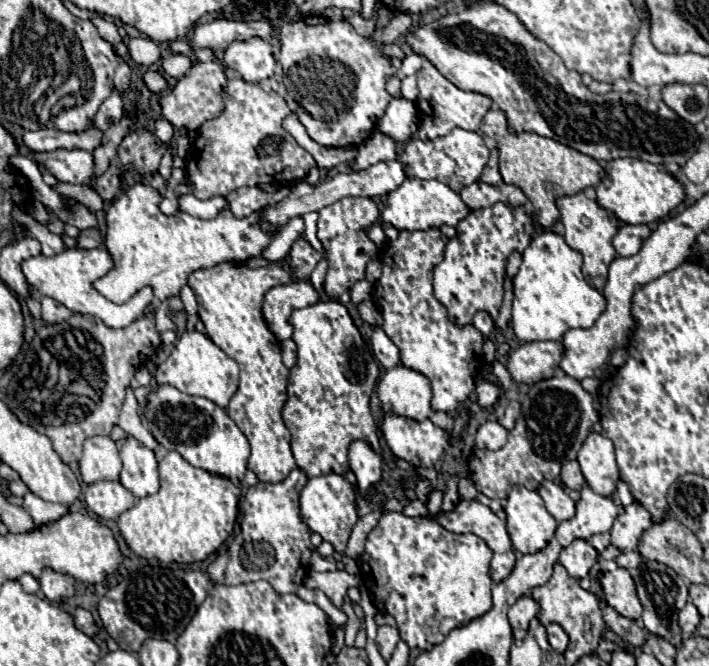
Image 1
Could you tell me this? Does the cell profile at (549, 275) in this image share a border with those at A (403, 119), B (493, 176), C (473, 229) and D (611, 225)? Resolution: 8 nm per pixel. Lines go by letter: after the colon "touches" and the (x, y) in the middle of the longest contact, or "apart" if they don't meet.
A: apart
B: apart
C: touches (530, 241)
D: touches (582, 264)

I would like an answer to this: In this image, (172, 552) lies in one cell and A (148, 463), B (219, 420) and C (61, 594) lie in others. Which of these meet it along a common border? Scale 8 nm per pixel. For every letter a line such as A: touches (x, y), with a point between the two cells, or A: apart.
A: touches (158, 480)
B: touches (201, 467)
C: apart

